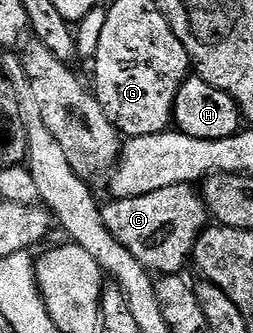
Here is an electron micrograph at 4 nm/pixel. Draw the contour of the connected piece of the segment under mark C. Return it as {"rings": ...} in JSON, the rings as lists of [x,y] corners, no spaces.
{"rings":[[[191,184],[166,186],[166,190],[154,190],[154,194],[114,198],[101,207],[101,212],[115,240],[126,246],[126,250],[153,274],[183,273],[184,263],[191,258],[200,231],[210,224],[204,197]]]}

